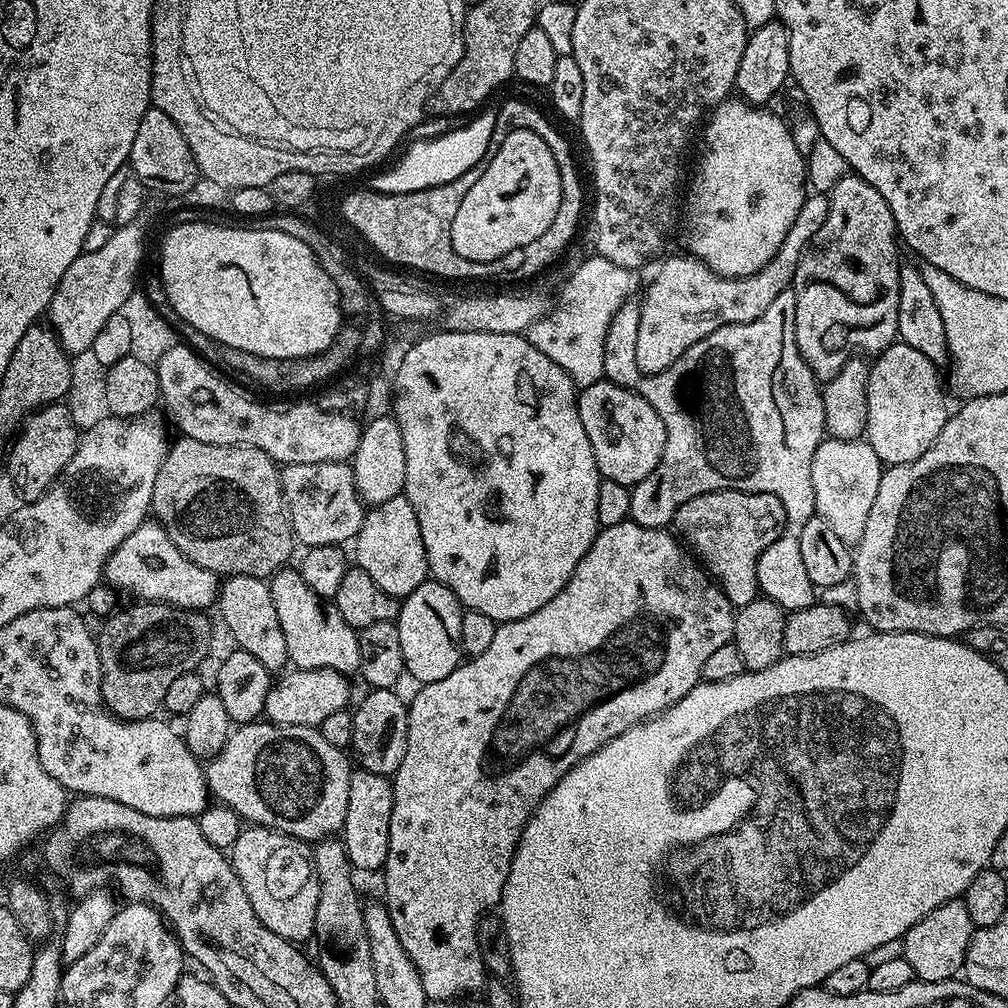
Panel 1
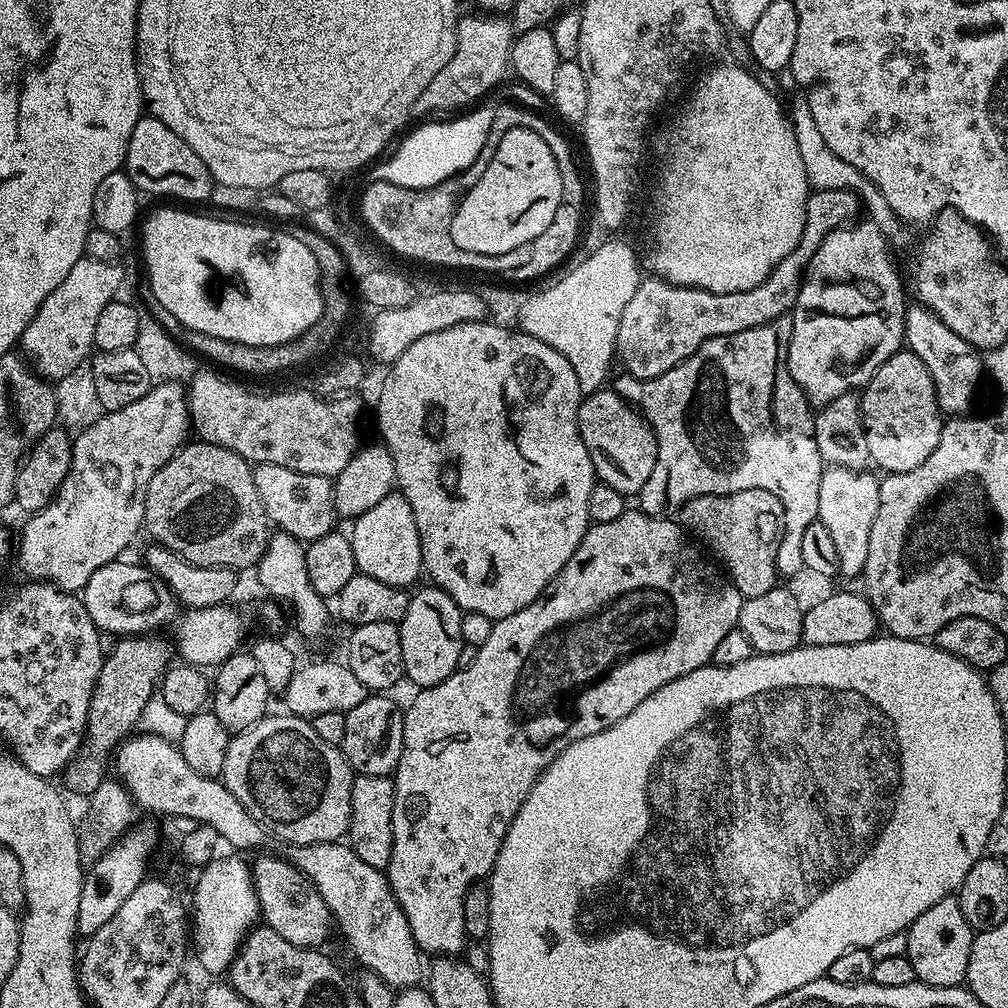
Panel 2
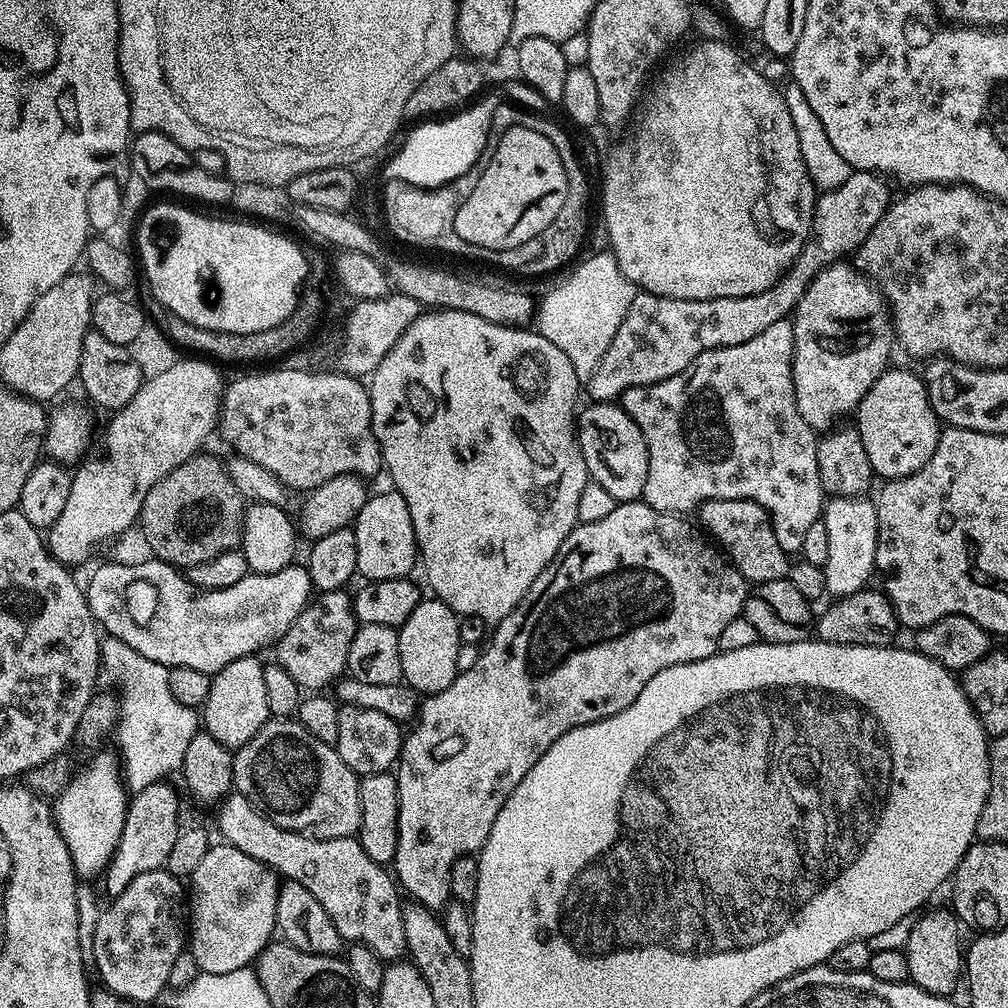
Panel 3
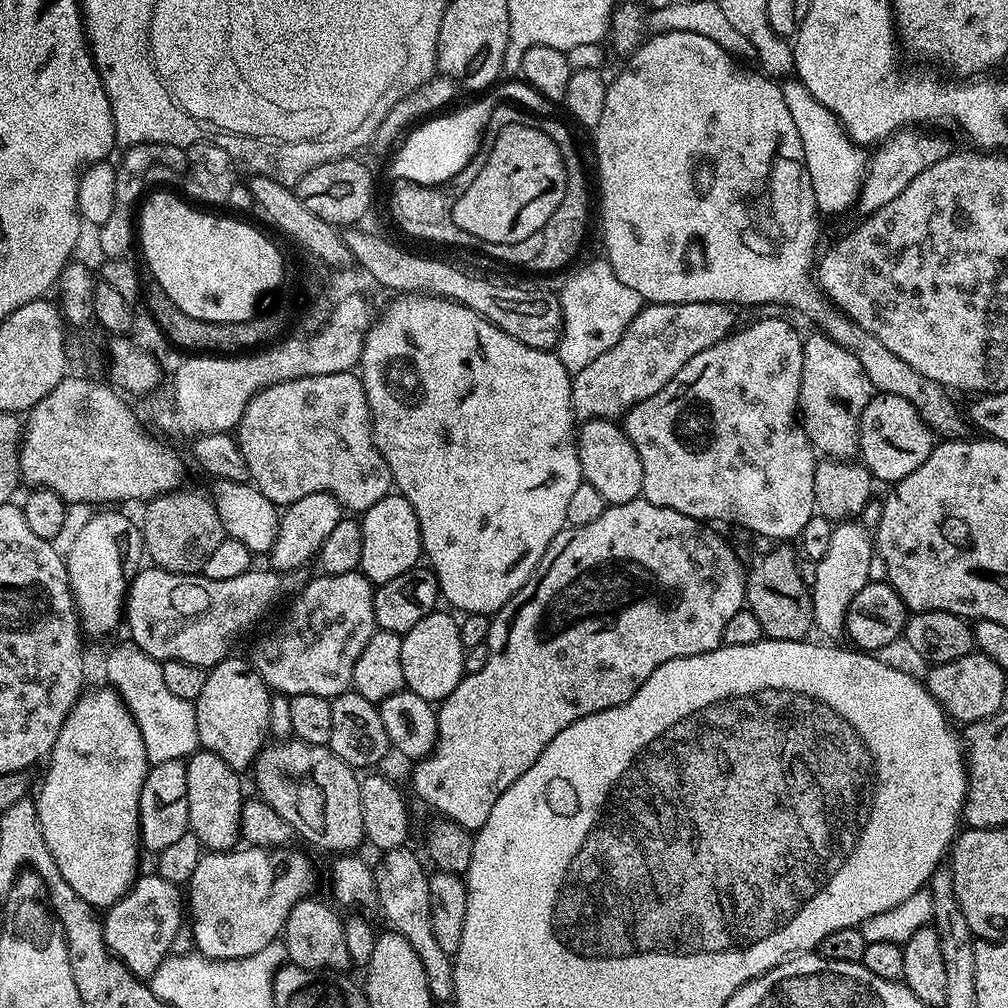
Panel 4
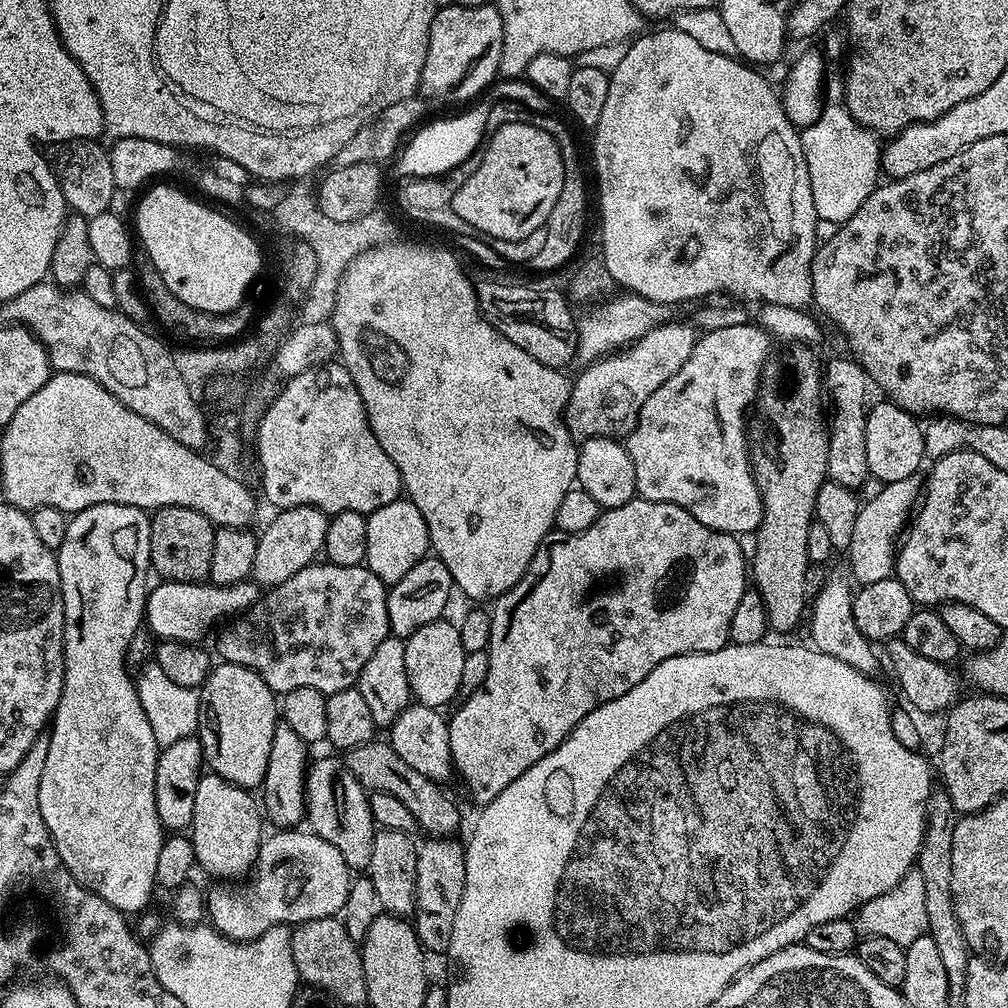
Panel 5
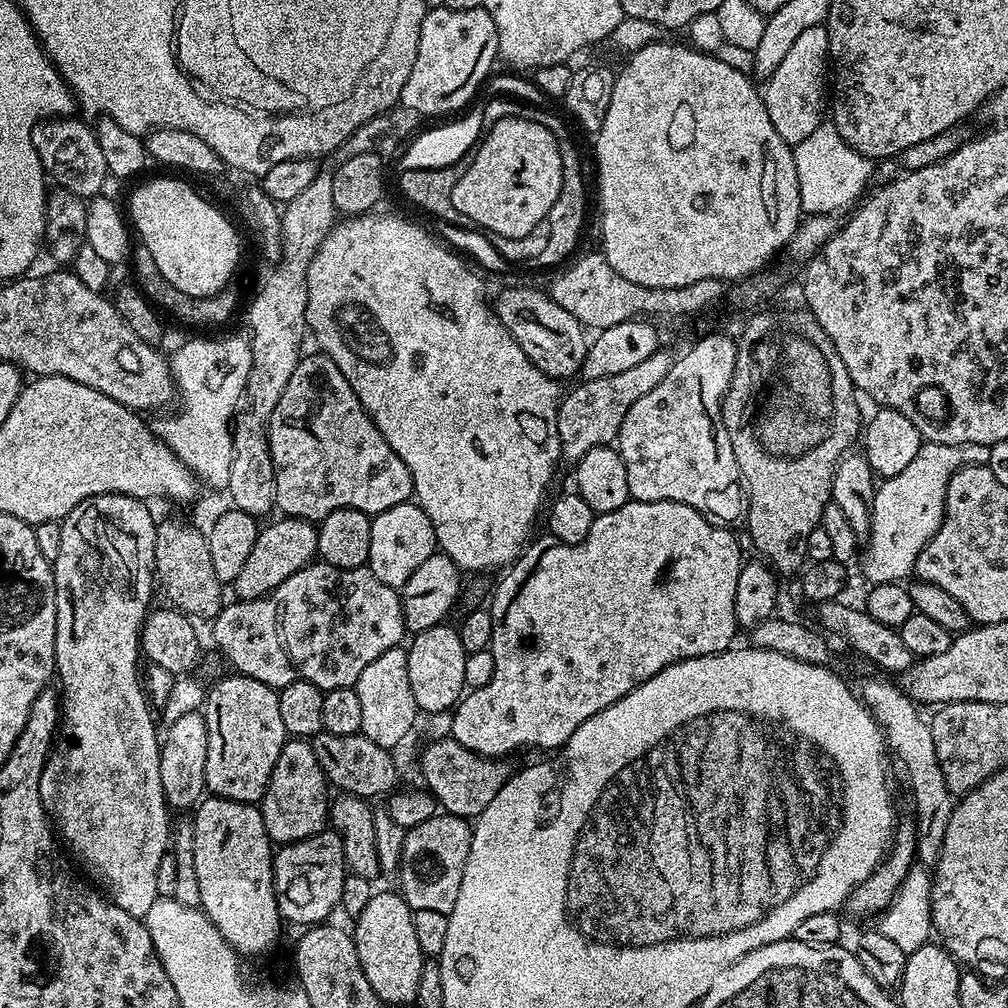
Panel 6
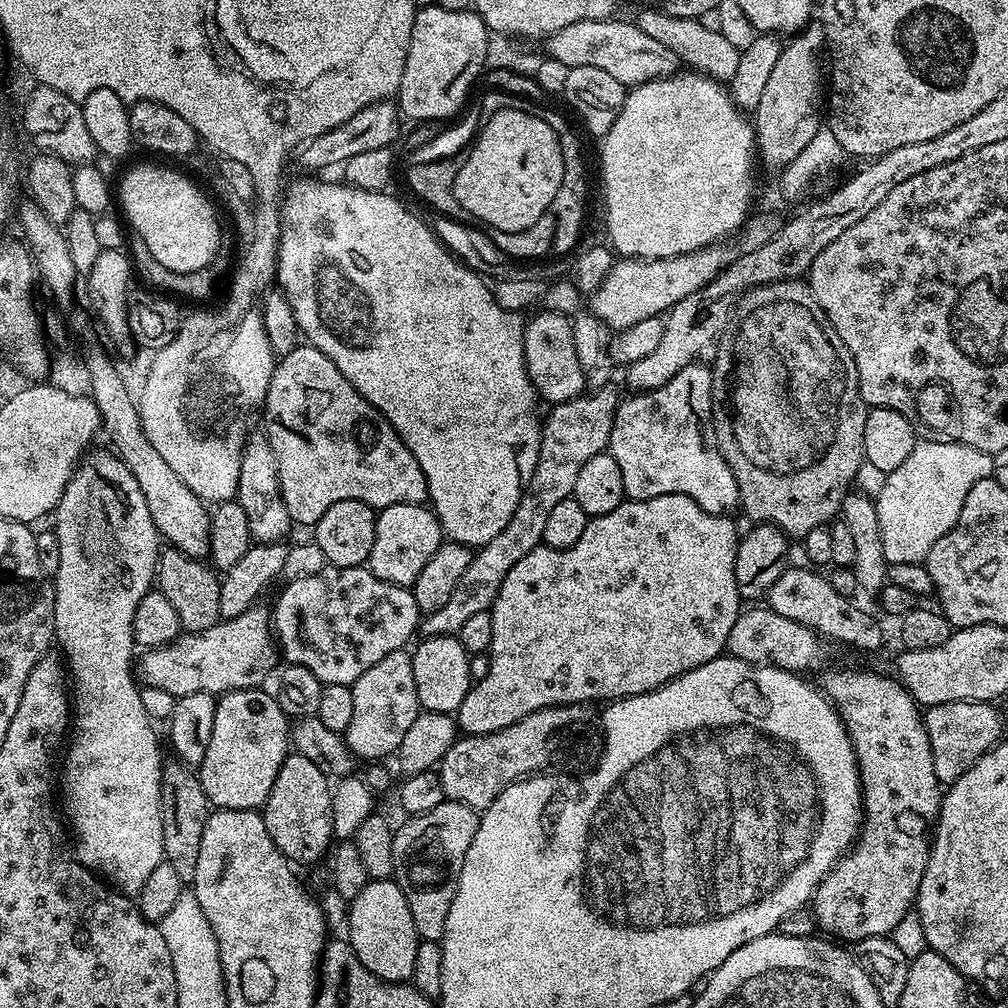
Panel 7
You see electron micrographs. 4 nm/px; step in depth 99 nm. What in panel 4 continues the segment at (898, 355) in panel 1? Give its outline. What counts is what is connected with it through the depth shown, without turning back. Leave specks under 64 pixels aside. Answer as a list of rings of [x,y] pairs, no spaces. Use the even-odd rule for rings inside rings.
[[[876,392],[860,415],[859,459],[877,481],[895,482],[914,474],[932,453],[934,433],[920,417],[918,409],[896,394]]]

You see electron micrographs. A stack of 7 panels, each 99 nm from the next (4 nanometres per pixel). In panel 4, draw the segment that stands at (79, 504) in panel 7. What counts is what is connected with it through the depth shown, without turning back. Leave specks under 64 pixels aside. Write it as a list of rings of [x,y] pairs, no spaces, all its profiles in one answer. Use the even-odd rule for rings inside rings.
[[[100,510],[97,516],[92,516],[76,532],[68,552],[66,548],[66,563],[68,566],[68,581],[72,596],[76,600],[76,611],[80,613],[81,629],[89,637],[104,636],[116,623],[121,623],[125,615],[125,596],[128,595],[128,587],[135,578],[136,573],[142,568],[140,563],[145,555],[144,541],[139,527],[132,525],[132,520],[120,510]],[[111,686],[103,687],[96,688],[93,692],[91,690],[85,691],[80,699],[76,701],[75,706],[70,710],[70,714],[66,718],[66,722],[62,726],[62,730],[58,734],[58,738],[52,747],[50,759],[47,761],[47,764],[49,763],[48,769],[44,772],[44,781],[38,784],[40,796],[37,795],[35,797],[38,822],[42,826],[42,838],[46,838],[46,846],[56,860],[58,870],[64,875],[64,880],[70,886],[70,890],[74,890],[74,894],[78,894],[78,898],[82,898],[97,910],[107,910],[112,905],[117,904],[132,889],[132,884],[136,881],[138,875],[138,869],[136,867],[140,864],[140,852],[142,853],[142,845],[140,842],[140,799],[142,798],[142,782],[146,782],[146,774],[150,767],[142,734],[139,733],[139,726],[136,725],[131,711],[124,704],[123,698],[115,688]]]

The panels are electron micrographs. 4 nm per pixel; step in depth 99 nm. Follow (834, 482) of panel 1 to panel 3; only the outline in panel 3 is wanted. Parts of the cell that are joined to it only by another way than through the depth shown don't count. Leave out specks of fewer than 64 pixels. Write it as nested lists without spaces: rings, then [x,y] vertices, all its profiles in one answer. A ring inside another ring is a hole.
[[[833,496],[822,509],[822,519],[830,545],[822,569],[829,597],[839,598],[861,592],[876,572],[878,514],[875,503],[864,496]]]

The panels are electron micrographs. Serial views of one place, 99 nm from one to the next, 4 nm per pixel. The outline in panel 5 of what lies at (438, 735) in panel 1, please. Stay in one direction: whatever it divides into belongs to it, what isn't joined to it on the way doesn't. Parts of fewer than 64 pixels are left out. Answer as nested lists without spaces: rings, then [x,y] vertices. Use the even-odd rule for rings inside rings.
[[[634,498],[617,508],[601,511],[590,530],[582,530],[578,534],[553,530],[546,534],[546,538],[542,538],[530,566],[526,566],[526,574],[522,574],[520,581],[509,592],[497,596],[491,605],[492,625],[490,642],[486,649],[488,669],[484,672],[484,681],[480,688],[474,689],[469,696],[462,699],[460,709],[451,713],[448,720],[452,766],[455,775],[464,779],[468,796],[476,806],[494,802],[494,798],[498,798],[498,794],[502,794],[502,790],[506,790],[506,786],[514,782],[514,778],[526,774],[526,770],[530,770],[534,762],[546,758],[546,754],[554,751],[576,729],[578,722],[586,718],[586,714],[598,710],[598,706],[614,698],[622,698],[626,690],[634,690],[634,686],[638,686],[638,682],[642,682],[642,678],[646,678],[646,674],[650,674],[654,666],[666,662],[666,658],[695,652],[713,652],[730,643],[730,622],[734,619],[734,609],[746,590],[746,552],[740,549],[736,540],[739,539],[733,533],[702,526],[702,522],[698,522],[694,514],[682,510],[682,506],[643,498]]]

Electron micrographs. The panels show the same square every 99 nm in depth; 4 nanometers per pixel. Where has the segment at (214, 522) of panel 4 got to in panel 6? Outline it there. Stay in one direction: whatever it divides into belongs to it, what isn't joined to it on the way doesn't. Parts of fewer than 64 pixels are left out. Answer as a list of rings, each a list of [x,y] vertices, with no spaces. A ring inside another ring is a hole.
[[[160,520],[154,538],[155,579],[168,595],[167,603],[189,618],[210,622],[220,613],[222,585],[210,562],[208,537],[184,520]]]

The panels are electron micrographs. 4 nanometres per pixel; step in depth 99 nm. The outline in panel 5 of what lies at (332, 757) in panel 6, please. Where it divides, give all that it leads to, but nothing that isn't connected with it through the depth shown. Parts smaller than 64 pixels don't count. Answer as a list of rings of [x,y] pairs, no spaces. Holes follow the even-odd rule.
[[[374,738],[369,744],[363,744],[357,748],[347,749],[342,762],[358,778],[358,782],[369,793],[385,792],[394,794],[414,814],[416,827],[422,833],[432,838],[452,838],[457,835],[460,828],[460,808],[443,792],[441,785],[435,780],[428,780],[418,770],[413,770],[393,750],[391,743]]]

